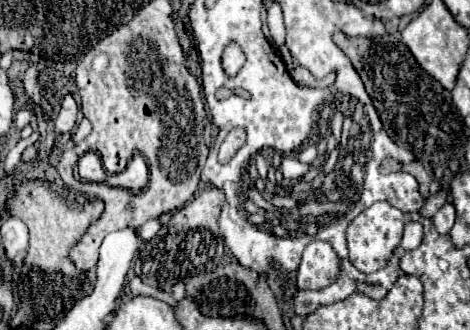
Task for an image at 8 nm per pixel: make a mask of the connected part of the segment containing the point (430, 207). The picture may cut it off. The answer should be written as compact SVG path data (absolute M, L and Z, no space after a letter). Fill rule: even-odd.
M439 190L437 194L433 194L433 196L427 198L425 206L421 208L421 214L427 216L427 218L431 218L431 216L433 216L445 202L447 202L447 192L445 192L445 190Z

